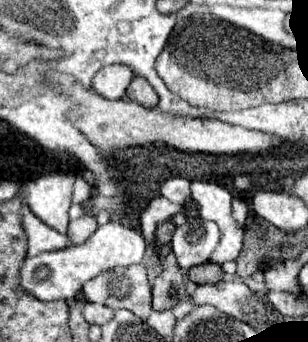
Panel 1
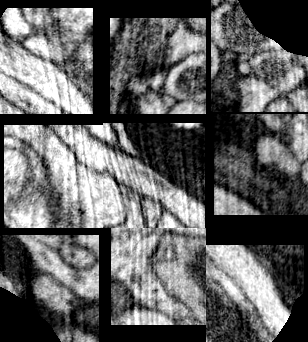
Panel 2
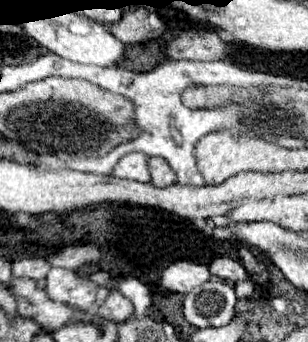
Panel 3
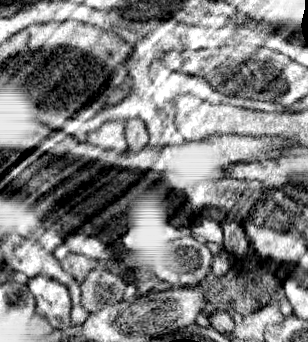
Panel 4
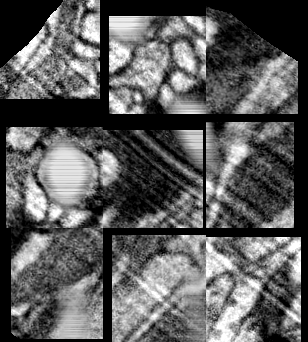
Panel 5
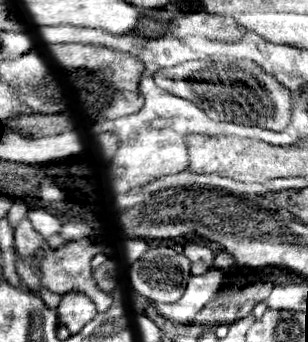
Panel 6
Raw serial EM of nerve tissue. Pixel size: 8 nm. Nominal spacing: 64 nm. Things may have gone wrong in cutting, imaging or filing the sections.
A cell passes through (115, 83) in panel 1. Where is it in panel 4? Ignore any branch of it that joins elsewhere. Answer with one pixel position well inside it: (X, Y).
(112, 135)

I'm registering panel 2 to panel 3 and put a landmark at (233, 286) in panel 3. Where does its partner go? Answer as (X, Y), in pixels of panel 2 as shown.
(162, 83)

